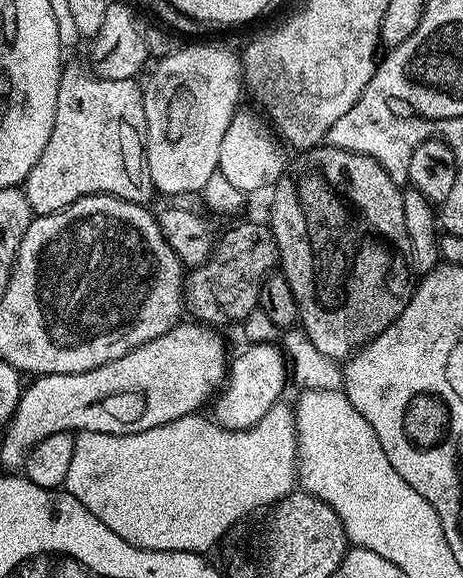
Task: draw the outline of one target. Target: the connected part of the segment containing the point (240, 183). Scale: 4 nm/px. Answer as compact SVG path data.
M235 112L223 134L223 147L219 147L217 167L220 174L245 195L256 189L268 190L276 186L282 180L281 172L285 169L286 146L279 140L270 122L260 112L257 113Z

